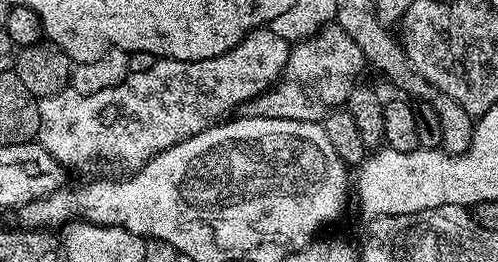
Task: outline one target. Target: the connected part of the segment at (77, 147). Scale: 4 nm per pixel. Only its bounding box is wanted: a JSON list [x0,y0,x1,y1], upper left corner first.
[37,28,290,172]

